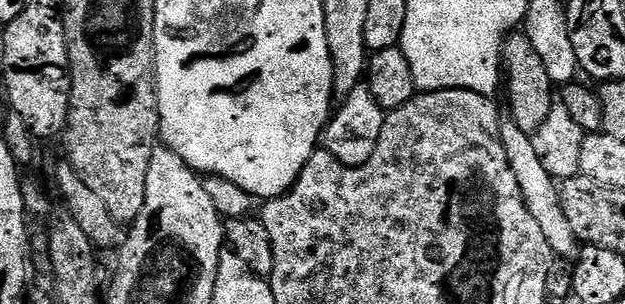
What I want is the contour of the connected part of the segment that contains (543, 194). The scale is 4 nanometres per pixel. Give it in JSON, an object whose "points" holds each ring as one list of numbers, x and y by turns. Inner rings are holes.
{"points":[[509,118,503,119,500,127,502,145,508,154,512,174,516,174,516,182,520,186,524,202,528,206,532,218,536,218,536,226,540,226,540,234,544,234,551,253,555,257,577,257,580,251,579,237,572,234,572,226,568,226,568,218,564,218,564,210,560,206,558,197,559,185,556,183,555,177,550,176,548,170,544,170,544,166,541,165,540,158,537,157,534,149,531,133,520,130,520,126,516,126,516,122]]}

